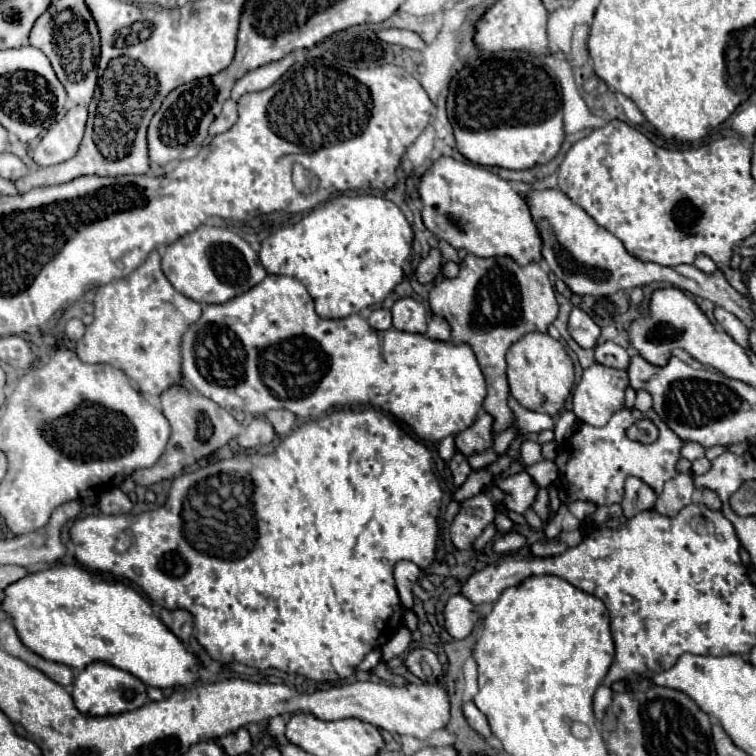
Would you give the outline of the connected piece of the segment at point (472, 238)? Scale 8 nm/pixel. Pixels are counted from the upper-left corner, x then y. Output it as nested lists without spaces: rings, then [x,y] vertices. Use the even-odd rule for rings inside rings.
[[[441,157],[421,177],[419,195],[423,201],[421,215],[425,227],[455,249],[465,249],[467,253],[473,253],[477,257],[511,257],[519,265],[529,265],[543,259],[543,239],[539,237],[539,229],[535,229],[535,221],[531,217],[531,211],[527,209],[527,195],[515,191],[509,181],[487,171],[485,167],[461,163],[451,157]]]

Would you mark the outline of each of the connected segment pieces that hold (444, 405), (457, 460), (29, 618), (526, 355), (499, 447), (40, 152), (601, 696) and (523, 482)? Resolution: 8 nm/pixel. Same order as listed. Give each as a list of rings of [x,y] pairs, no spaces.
[[[267,275],[259,285],[223,305],[205,305],[201,319],[185,331],[181,351],[185,383],[229,413],[267,415],[271,409],[287,409],[309,419],[335,407],[369,405],[409,425],[419,439],[441,441],[473,425],[485,399],[485,379],[469,345],[431,341],[397,329],[377,331],[361,315],[323,319],[315,313],[307,287],[287,275]]]
[[[459,451],[449,461],[449,469],[453,473],[453,485],[455,487],[461,487],[465,483],[465,479],[469,477],[469,473],[471,473],[471,465],[467,463],[467,457],[463,457],[463,453],[459,453]]]
[[[57,565],[29,573],[3,591],[1,609],[11,617],[23,645],[47,661],[73,669],[103,661],[163,689],[197,681],[197,657],[155,617],[149,601],[133,587],[97,571]]]
[[[527,333],[507,351],[507,379],[511,395],[531,411],[557,415],[573,387],[573,363],[565,347],[549,333]]]
[[[511,427],[511,429],[503,431],[501,435],[497,435],[497,437],[493,439],[493,453],[497,453],[497,455],[503,455],[503,453],[507,451],[509,443],[511,443],[515,437],[517,437],[517,431],[515,431],[515,427]]]
[[[73,107],[67,115],[53,123],[39,145],[33,149],[33,161],[39,167],[49,167],[71,159],[83,139],[87,121],[87,107]]]
[[[599,685],[599,689],[595,691],[595,697],[593,697],[593,711],[595,711],[597,721],[603,721],[603,715],[607,711],[607,707],[611,705],[611,697],[613,697],[613,691],[607,685]]]
[[[523,471],[523,473],[519,473],[519,475],[509,477],[509,479],[505,481],[503,489],[505,489],[505,493],[507,493],[507,503],[505,503],[505,507],[511,509],[511,511],[515,511],[515,513],[519,513],[519,515],[523,515],[523,513],[531,507],[531,503],[535,501],[535,495],[537,495],[537,489],[539,489],[539,487],[533,485],[531,477]]]

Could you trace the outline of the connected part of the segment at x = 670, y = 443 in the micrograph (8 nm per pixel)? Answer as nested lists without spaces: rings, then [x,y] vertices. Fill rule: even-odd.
[[[621,407],[605,427],[593,427],[587,423],[581,423],[577,431],[557,449],[555,463],[559,467],[559,473],[563,475],[563,485],[567,489],[567,495],[571,501],[591,501],[595,505],[613,505],[621,503],[623,499],[623,483],[629,475],[643,479],[655,493],[659,495],[659,489],[663,489],[665,481],[675,477],[677,461],[681,459],[681,447],[685,441],[679,441],[667,425],[663,425],[661,417],[649,409],[645,413],[629,407]],[[641,417],[651,419],[659,429],[659,439],[651,445],[643,445],[639,441],[631,441],[625,435],[625,429],[639,421]]]

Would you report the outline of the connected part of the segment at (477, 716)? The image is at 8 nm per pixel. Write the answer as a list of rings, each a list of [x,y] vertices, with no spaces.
[[[473,701],[463,703],[463,715],[465,715],[467,723],[471,725],[471,729],[475,729],[477,733],[481,733],[483,737],[489,737],[491,735],[491,729],[489,729],[489,723],[487,723],[485,715],[475,707]]]

